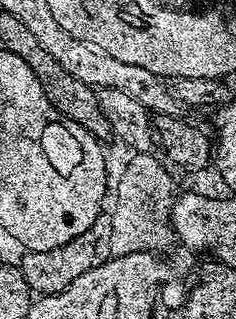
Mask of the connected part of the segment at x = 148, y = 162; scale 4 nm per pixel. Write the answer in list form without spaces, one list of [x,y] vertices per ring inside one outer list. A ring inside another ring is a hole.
[[[134,154],[118,178],[118,191],[113,191],[114,210],[109,211],[112,224],[111,251],[115,255],[162,252],[172,242],[170,210],[174,207],[176,189],[167,167],[157,162],[154,154]]]

